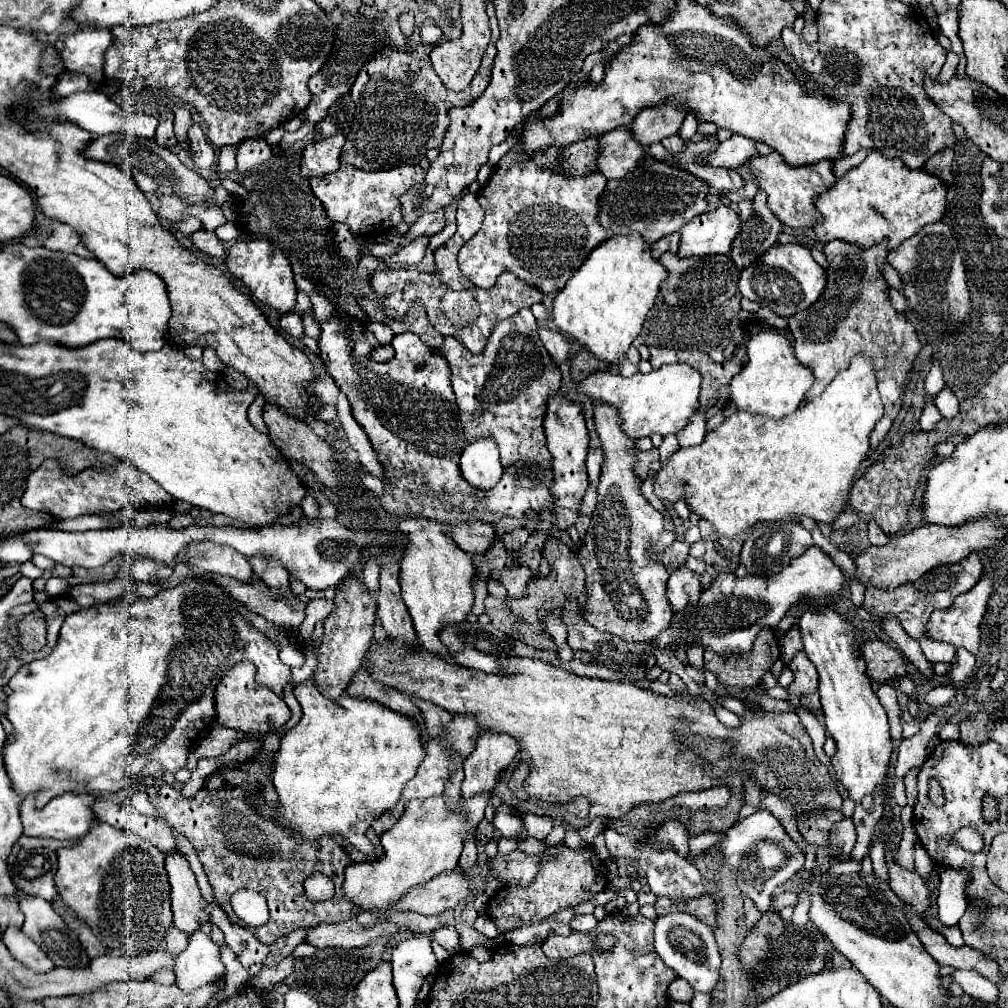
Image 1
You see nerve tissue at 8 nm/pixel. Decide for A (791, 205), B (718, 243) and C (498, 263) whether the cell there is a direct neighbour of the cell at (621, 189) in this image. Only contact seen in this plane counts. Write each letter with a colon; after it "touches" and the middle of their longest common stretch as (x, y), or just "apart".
A: apart
B: touches (692, 219)
C: touches (599, 209)

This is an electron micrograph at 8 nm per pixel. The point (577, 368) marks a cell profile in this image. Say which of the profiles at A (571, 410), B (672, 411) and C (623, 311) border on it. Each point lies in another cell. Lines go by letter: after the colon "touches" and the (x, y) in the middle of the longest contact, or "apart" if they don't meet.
A: apart
B: touches (591, 373)
C: touches (597, 357)

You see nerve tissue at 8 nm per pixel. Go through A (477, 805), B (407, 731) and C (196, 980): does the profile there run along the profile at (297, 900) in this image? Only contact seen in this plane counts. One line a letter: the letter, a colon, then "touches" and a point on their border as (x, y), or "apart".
A: touches (342, 884)
B: touches (297, 834)
C: apart

